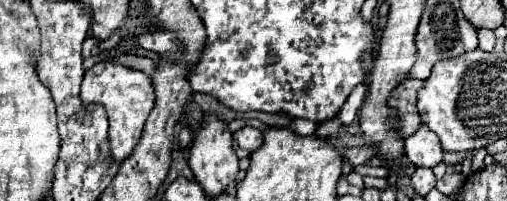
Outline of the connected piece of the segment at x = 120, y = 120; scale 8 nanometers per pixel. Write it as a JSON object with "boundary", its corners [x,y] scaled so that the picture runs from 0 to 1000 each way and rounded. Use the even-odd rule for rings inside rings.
{"boundary":[[[199,303],[168,353],[164,413],[160,413],[160,512],[172,522],[199,522],[211,552],[215,582],[215,721],[219,771],[231,811],[247,801],[250,771],[262,761],[266,721],[278,692],[282,622],[302,542],[306,463],[298,433],[298,393],[266,343],[250,343],[239,323],[223,323],[215,303]]]}

